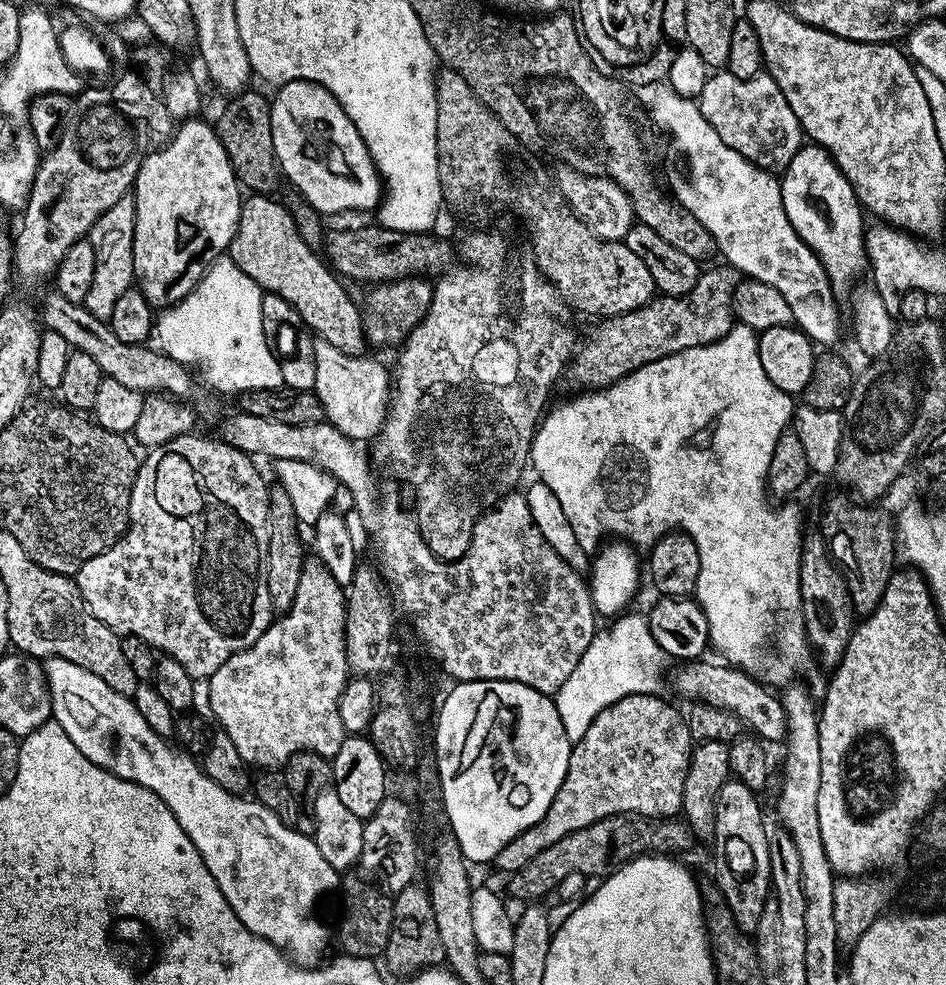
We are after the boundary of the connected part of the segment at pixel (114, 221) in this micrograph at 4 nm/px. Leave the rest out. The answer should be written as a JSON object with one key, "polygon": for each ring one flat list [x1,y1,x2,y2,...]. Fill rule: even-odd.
{"polygon":[[126,195,118,202,114,202,114,206,110,206,110,210,106,210,104,214,96,219,94,226,89,230,86,237,94,246,96,269,94,270,94,286,90,286,90,294,86,294,83,307,88,308,90,314,94,314,94,318,99,320,107,321,110,318,110,314,114,314,114,306,118,303,118,298,122,298,122,294,126,294,126,290,133,287,136,275,134,274,134,250,130,246,134,242,135,221,135,199,131,195]]}

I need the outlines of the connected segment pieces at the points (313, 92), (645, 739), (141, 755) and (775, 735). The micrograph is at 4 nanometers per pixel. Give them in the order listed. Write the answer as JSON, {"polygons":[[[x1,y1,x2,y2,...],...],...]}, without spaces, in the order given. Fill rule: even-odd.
{"polygons":[[[309,80,286,82,279,85,275,92,276,97,273,95,270,103,276,163,283,179,289,180,300,191,299,199,325,217,332,216,335,212,364,212,367,208,375,209,382,199,380,173,376,171,376,163,366,150,362,134,358,134,354,122,350,122,338,98,334,98,330,90]],[[656,694,627,696,614,702,614,706,602,710,602,714,590,722,590,730,586,730,586,734,573,743,566,778,562,778,562,786,558,786,554,802,550,802,546,814,538,823,522,830,522,834,502,846,494,861,499,871,511,874,522,870,530,858,538,858,538,854,554,846,554,842,562,842,566,834,574,834,574,830,582,830,602,818,625,814,672,818,681,811,682,788,686,786,686,770,690,766,694,741,681,709,679,712,674,705,660,698]],[[57,656,47,657,43,665,52,698,52,720,62,726,70,742,74,742,74,746,78,746,78,750,82,750,90,762,102,766,102,770,146,786,146,790,158,794,158,798,166,802,182,830,186,830,190,842,194,842,198,854,202,854,206,870,214,874,218,890,222,890,226,902,246,930,268,940,301,966,319,965,320,955,328,944,328,928,323,924,324,903,335,888,337,891,341,887,342,880,334,866,322,858,322,850,318,850,315,839,303,836,295,827,282,823,259,800,235,796,222,790,222,786,206,775,203,767,189,753,176,746,171,748,165,737,150,728,150,722,138,714,135,699,118,694,106,686,98,674,90,674,90,670,82,670,82,666,74,666,74,662,66,662,66,658]],[[688,662,683,665,680,677,676,680,676,688,685,696,685,701,709,704,727,712,733,712,740,719,741,725,748,724,753,733,761,741,783,741,788,735,788,719,780,696,769,690,760,681,748,675,747,672,727,663,704,664,705,662]]]}

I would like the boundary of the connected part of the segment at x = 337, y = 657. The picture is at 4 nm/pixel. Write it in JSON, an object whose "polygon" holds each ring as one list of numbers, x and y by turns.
{"polygon":[[312,558,307,561,302,570,302,578,298,582,298,594,294,598,294,606,289,612,283,613,279,618,273,619,268,629,246,650,234,654,213,676,207,677,208,684,208,704,212,707,212,712,216,715,216,720,220,723,219,727,227,734,234,746,238,746,238,754,249,766,255,766,260,770,276,770,283,766,287,760,296,752,317,752,326,757,334,757,342,746,345,738,345,730,342,726,342,714,340,713,340,702,344,694,344,687,348,685,350,679,350,669,348,666,348,655,346,654,346,642,344,641,344,613,346,611,346,592,339,582,332,577,330,570,320,563,319,560]]}

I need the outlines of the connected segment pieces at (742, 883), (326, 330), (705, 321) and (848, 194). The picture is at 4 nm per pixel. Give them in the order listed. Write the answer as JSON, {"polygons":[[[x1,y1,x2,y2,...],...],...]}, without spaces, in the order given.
{"polygons":[[[729,778,718,790,714,843,716,843,716,876,714,882,730,906,730,914,746,934,755,933,762,910,772,896,770,878,769,829,764,829,764,812,757,793,738,778]],[[252,194,241,203,240,225,234,234,230,249,232,261,242,270,242,274,254,278,258,287,264,292,273,292,286,298,286,302,290,302,290,306,298,310,305,329,313,328,319,339,330,342,330,346,338,346,348,356,361,355,366,348,361,309,348,297,347,290,339,284,341,281,337,273,319,255,316,257,312,253,315,252,313,245,300,237,295,215,289,209,287,212,278,201,272,199,276,198,268,194]],[[731,266,724,268,712,268,701,271,700,281,684,296,657,295,655,298,643,304,641,308,635,308,632,312,623,312,620,316,609,316,601,319,592,336,592,341,576,356,576,361,571,361,572,380,581,384,581,389,595,390,606,388,609,384,618,382,623,376,629,376,634,370,646,366,655,360,666,358,675,352,681,352,694,346,709,344,723,338,734,323,734,313,730,307,732,289,738,283,738,273]],[[811,142,805,143,794,154,788,167,783,169,779,177,780,193,782,194,782,206,786,210,786,218,790,226,794,226,796,233,806,242,808,249,813,252,820,264,826,270,828,279,833,285,848,284,852,276,856,276,860,271,865,271,868,263,868,255,864,253,864,233,866,231,866,219,862,213,862,205,856,198,856,192,850,186,850,182,842,174,842,170,834,162,834,158,826,149,819,144]]]}

